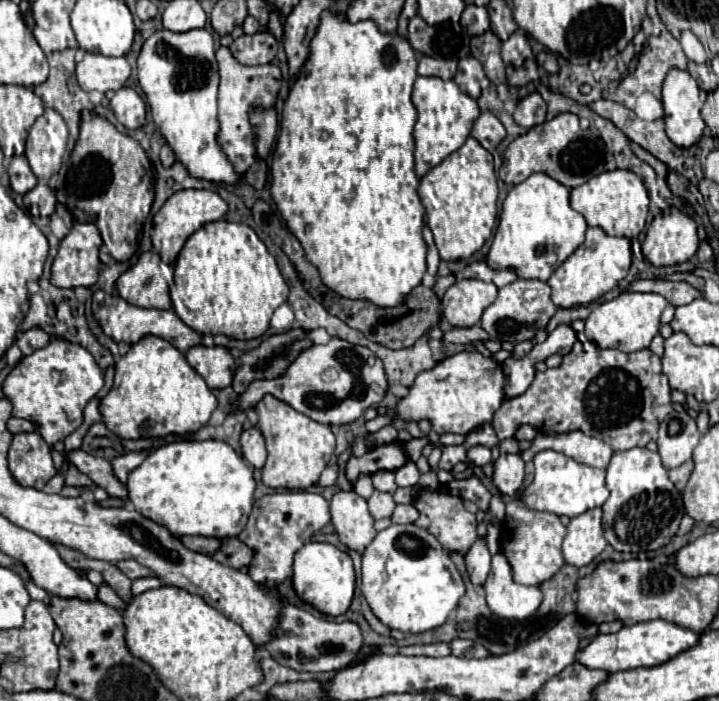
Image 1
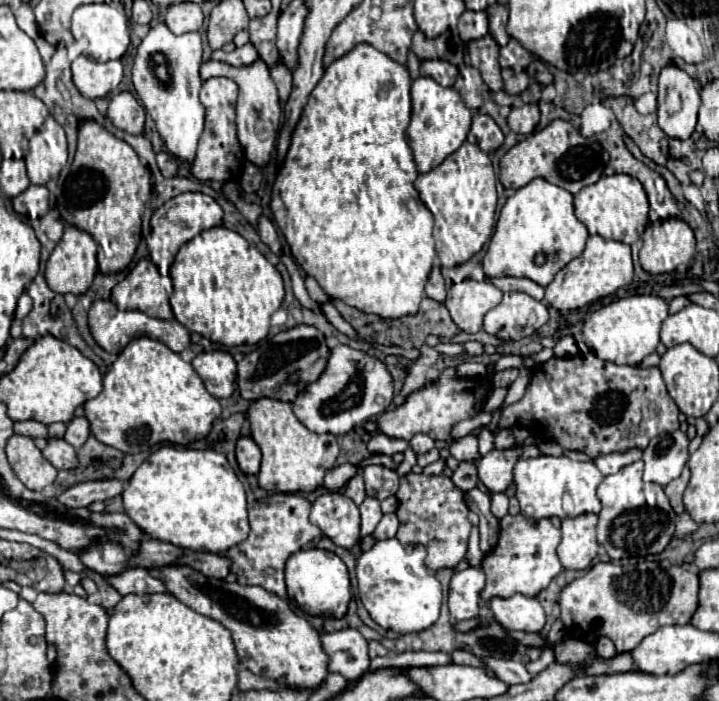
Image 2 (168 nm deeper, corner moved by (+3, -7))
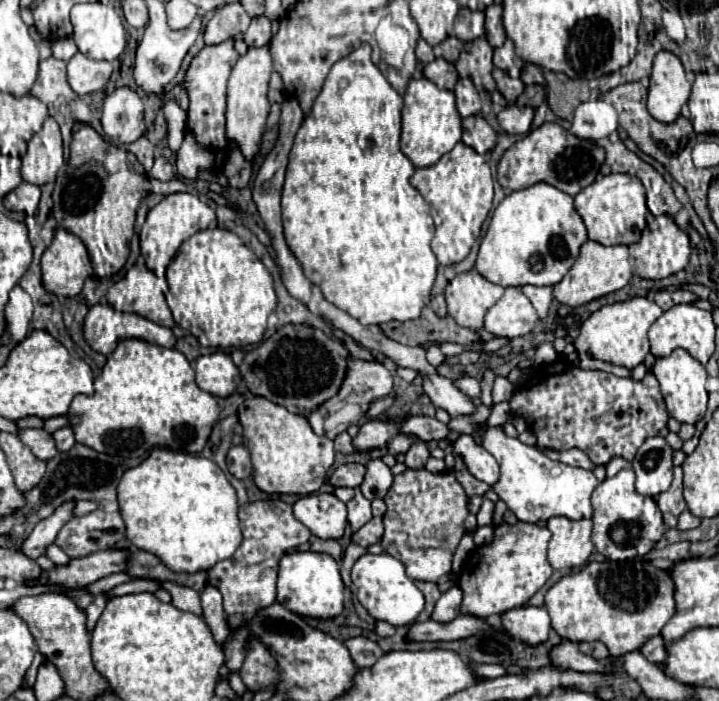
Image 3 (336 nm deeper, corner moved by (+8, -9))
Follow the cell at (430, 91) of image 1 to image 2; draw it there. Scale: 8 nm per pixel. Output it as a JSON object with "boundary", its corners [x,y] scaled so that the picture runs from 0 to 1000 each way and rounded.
{"boundary":[[[584,108],[573,117],[573,174],[565,185],[567,208],[573,211],[581,245],[598,245],[640,211],[654,185],[656,160],[645,151],[631,126],[618,126],[606,114]]]}

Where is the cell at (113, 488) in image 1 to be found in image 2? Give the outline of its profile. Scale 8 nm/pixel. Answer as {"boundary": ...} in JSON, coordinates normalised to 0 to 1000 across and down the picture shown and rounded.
{"boundary":[[[67,625],[67,636],[58,642],[58,648],[81,670],[103,668],[106,659],[108,659],[106,656],[106,642],[86,625]]]}

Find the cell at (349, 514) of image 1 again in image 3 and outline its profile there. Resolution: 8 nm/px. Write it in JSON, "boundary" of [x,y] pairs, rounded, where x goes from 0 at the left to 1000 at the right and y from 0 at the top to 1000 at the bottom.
{"boundary":[[[430,705],[408,719],[408,733],[441,767],[471,770],[483,753],[483,725],[463,705]]]}

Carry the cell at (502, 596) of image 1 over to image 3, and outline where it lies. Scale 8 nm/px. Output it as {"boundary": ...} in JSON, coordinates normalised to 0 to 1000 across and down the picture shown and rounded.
{"boundary":[[[722,864],[697,876],[702,902],[730,919],[752,919],[761,913],[766,884],[755,864]]]}

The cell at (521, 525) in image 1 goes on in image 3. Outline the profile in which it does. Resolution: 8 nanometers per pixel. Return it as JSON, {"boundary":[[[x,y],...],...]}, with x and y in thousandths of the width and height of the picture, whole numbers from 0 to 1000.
{"boundary":[[[719,745],[688,750],[688,767],[683,776],[661,782],[644,813],[638,816],[638,833],[644,839],[644,876],[677,882],[683,876],[700,876],[702,870],[727,864],[736,853],[766,825],[769,810],[761,799],[761,776],[766,759],[747,748]]]}

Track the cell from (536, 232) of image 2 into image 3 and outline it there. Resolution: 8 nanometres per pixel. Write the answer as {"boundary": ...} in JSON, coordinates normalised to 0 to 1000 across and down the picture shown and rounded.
{"boundary":[[[758,260],[711,274],[688,297],[683,320],[666,351],[663,388],[686,405],[705,408],[769,408],[800,374],[816,328],[797,294],[797,282]]]}

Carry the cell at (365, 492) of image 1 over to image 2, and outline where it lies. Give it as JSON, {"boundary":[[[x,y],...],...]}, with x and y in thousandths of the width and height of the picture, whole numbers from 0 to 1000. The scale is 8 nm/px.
{"boundary":[[[495,676],[478,696],[478,705],[484,710],[492,713],[492,719],[503,719],[503,713],[509,710],[509,702],[506,702],[506,685],[503,685],[503,676]]]}

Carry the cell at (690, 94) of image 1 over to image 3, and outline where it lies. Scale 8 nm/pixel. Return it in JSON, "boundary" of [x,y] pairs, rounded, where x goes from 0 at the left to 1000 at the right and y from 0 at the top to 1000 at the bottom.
{"boundary":[[[919,71],[903,111],[903,163],[922,177],[933,177],[947,165],[947,154],[958,146],[958,134],[961,120],[953,111],[944,83]]]}

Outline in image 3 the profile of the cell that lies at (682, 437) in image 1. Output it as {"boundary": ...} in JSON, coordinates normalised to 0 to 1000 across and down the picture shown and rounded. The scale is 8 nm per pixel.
{"boundary":[[[922,622],[900,625],[878,659],[886,688],[883,696],[897,708],[917,708],[936,685],[936,639]]]}

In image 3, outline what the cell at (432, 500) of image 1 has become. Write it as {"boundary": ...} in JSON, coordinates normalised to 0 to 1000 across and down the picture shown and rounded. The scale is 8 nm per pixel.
{"boundary":[[[591,668],[563,670],[549,679],[547,693],[535,708],[538,730],[533,736],[535,762],[530,779],[538,790],[563,802],[569,825],[608,830],[613,822],[627,816],[633,782],[647,759],[644,745],[652,733],[650,713],[650,705],[627,673],[599,676]]]}

